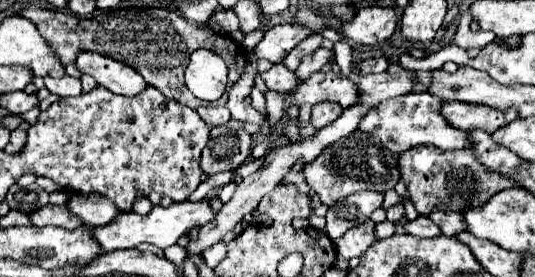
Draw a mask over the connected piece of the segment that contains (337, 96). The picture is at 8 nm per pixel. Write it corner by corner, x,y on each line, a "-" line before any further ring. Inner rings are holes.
317,72
305,82
297,84
295,90
287,94
287,102
293,102
295,106
301,106
305,102
337,102
343,108
349,108
357,102
357,90
345,76
335,76
333,72

